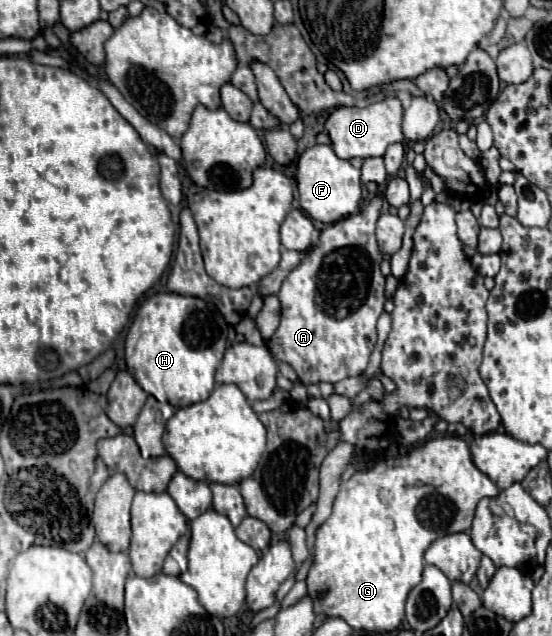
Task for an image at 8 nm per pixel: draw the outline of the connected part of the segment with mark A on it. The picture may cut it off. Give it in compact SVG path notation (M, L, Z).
M375 196L357 216L343 218L325 228L319 234L317 248L285 278L279 290L281 324L267 340L267 348L275 358L291 364L305 386L317 382L335 384L349 376L361 376L367 368L369 356L377 342L375 324L383 314L385 304L385 276L379 270L383 254L375 240L375 222L379 218L379 210L381 198Z

